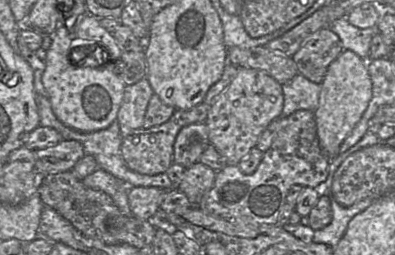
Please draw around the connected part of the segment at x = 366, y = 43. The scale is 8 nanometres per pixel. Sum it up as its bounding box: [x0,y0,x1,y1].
[328,18,377,60]

